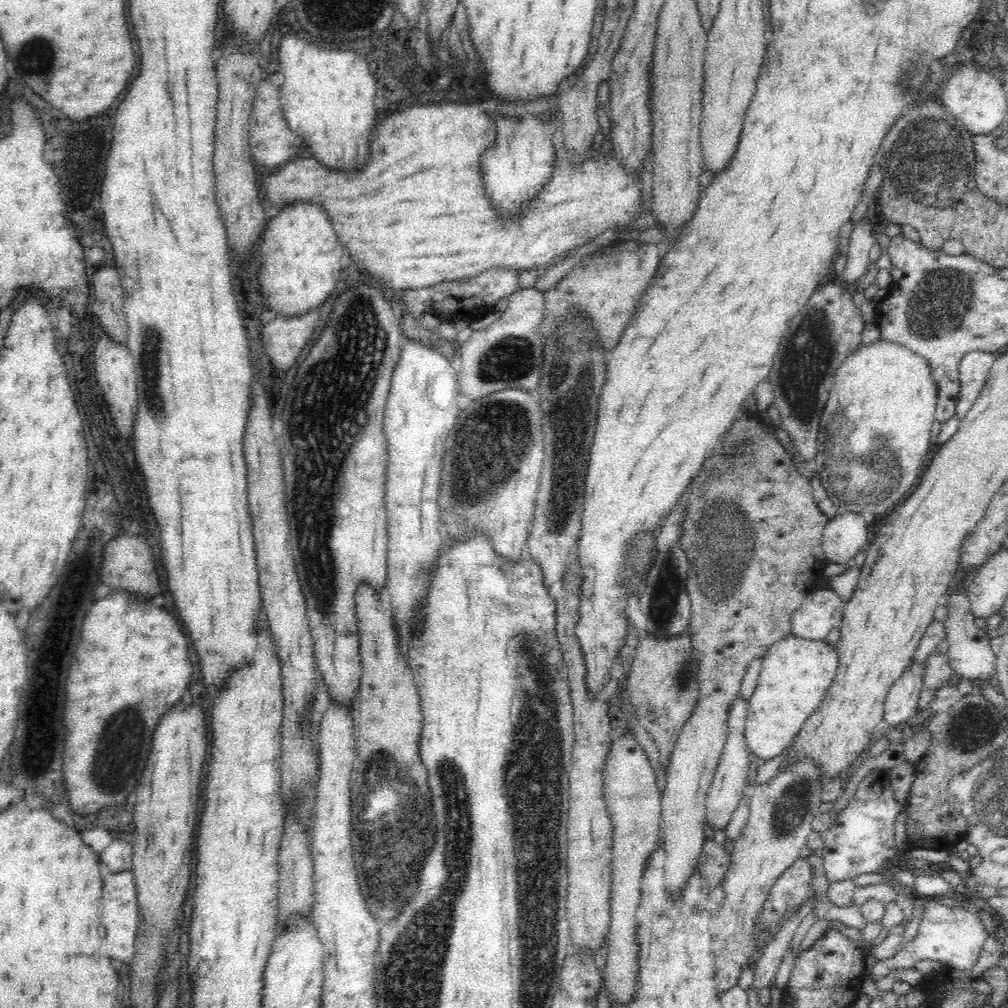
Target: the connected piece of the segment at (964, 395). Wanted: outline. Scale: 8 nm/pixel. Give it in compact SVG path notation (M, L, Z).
M972 351L962 358L959 367L960 393L955 410L957 418L965 418L965 414L980 397L996 355L990 352Z

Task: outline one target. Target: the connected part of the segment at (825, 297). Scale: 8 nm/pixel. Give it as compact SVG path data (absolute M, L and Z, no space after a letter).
M828 282L822 284L810 297L810 300L800 309L800 312L790 320L786 336L781 338L778 354L773 363L772 371L769 373L768 381L772 384L774 393L773 406L779 410L782 423L779 428L789 433L794 444L793 453L790 453L792 462L799 460L814 460L816 456L818 438L818 422L824 406L826 406L830 390L834 385L837 369L847 356L861 345L862 330L864 330L864 320L862 312L856 308L852 301L853 293L850 288L844 286L842 282Z

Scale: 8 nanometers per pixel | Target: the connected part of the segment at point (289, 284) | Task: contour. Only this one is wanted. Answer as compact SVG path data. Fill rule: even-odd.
M315 202L284 204L278 210L278 215L267 222L262 236L264 242L260 244L262 261L258 278L259 290L266 308L286 318L300 316L300 314L320 308L328 300L328 296L334 292L336 282L340 280L340 257L344 254L344 247L338 240L338 235L325 210L322 210Z

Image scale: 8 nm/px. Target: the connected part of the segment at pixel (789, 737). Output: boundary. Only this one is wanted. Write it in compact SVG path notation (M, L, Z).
M789 635L772 644L761 663L756 690L747 701L744 736L749 752L770 760L790 746L804 721L820 706L839 662L835 645Z

